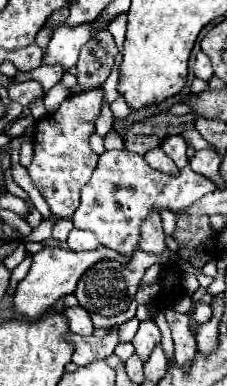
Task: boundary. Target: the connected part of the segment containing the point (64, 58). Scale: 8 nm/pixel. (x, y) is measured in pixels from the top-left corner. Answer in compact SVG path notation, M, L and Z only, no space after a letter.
M86 22L80 26L58 26L50 44L48 44L48 56L44 58L44 64L60 62L66 70L74 66L78 60L80 48L96 36L94 22Z

